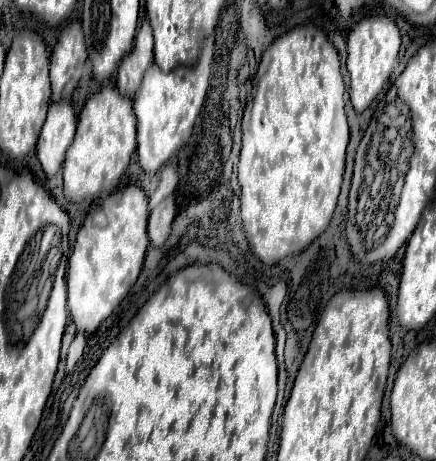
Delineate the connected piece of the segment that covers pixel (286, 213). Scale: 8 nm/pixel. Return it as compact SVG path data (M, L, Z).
M311 23L297 26L277 38L265 52L265 60L261 62L263 72L257 74L257 96L251 112L251 120L243 122L243 148L241 148L241 160L239 160L239 184L241 184L241 224L243 232L247 236L247 242L253 250L253 254L265 262L265 264L277 264L279 260L303 252L319 234L323 234L331 222L331 216L337 206L337 198L341 192L341 180L345 170L345 150L349 144L349 124L345 116L345 102L343 102L343 78L339 72L339 54L337 48L327 40L325 32Z

